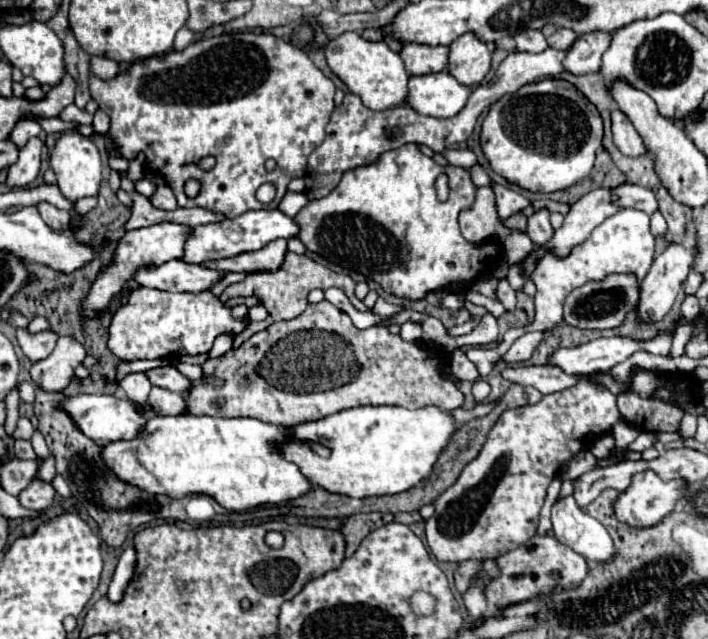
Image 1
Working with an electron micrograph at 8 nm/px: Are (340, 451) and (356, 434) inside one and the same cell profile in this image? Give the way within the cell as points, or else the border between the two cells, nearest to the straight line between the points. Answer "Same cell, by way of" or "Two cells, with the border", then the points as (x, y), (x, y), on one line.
Same cell, by way of (344, 441)

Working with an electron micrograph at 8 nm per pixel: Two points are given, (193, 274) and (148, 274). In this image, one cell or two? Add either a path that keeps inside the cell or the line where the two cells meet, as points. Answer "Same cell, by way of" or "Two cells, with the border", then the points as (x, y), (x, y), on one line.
Same cell, by way of (171, 271)

